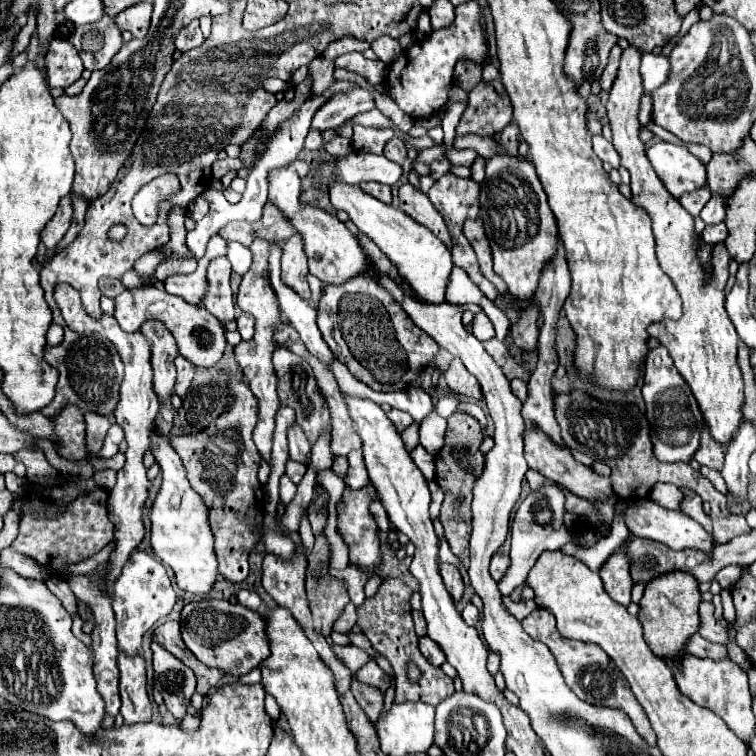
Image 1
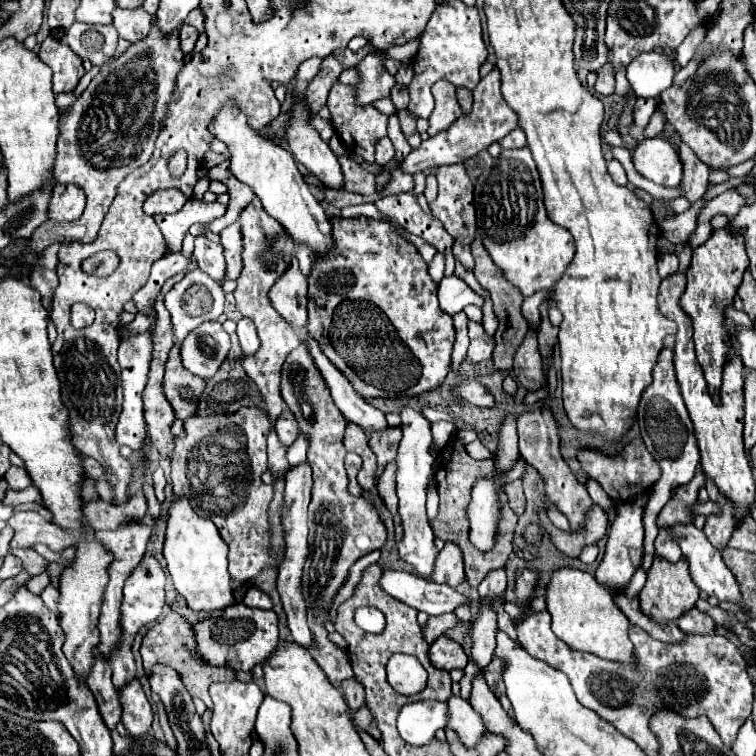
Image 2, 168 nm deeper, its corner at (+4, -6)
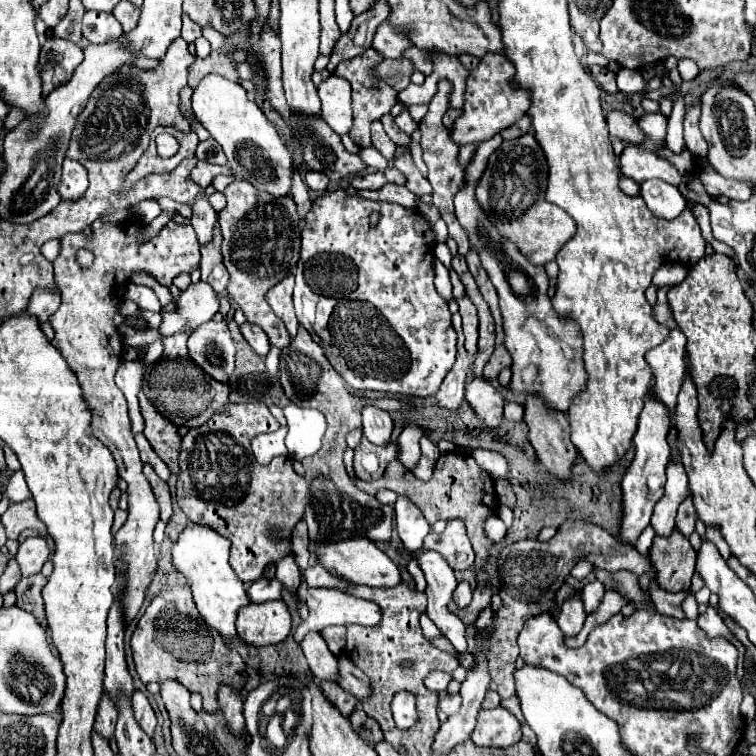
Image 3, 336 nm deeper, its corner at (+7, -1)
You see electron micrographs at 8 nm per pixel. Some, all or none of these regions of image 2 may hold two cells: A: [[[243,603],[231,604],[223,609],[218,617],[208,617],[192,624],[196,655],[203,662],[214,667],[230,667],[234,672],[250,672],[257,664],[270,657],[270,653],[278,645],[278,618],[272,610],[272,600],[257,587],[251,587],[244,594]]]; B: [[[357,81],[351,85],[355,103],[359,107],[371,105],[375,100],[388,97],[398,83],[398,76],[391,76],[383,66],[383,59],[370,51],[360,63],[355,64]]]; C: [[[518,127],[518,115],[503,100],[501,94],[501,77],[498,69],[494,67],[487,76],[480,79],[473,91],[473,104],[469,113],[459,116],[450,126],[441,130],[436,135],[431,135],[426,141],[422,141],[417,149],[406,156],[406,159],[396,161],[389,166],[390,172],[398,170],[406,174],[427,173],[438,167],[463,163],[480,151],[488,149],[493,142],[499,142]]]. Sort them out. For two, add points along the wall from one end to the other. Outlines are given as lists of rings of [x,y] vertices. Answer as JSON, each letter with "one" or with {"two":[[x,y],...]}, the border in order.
{"A":{"two":[[243,603],[250,607],[271,609]]},"B":"one","C":"one"}

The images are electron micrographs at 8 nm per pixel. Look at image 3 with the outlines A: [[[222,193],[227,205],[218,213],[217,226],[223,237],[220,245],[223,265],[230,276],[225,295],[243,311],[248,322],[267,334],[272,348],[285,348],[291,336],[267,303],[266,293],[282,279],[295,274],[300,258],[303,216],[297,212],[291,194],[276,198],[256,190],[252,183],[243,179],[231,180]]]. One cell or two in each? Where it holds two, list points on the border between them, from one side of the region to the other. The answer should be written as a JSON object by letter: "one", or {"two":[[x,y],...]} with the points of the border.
{"A":"one"}

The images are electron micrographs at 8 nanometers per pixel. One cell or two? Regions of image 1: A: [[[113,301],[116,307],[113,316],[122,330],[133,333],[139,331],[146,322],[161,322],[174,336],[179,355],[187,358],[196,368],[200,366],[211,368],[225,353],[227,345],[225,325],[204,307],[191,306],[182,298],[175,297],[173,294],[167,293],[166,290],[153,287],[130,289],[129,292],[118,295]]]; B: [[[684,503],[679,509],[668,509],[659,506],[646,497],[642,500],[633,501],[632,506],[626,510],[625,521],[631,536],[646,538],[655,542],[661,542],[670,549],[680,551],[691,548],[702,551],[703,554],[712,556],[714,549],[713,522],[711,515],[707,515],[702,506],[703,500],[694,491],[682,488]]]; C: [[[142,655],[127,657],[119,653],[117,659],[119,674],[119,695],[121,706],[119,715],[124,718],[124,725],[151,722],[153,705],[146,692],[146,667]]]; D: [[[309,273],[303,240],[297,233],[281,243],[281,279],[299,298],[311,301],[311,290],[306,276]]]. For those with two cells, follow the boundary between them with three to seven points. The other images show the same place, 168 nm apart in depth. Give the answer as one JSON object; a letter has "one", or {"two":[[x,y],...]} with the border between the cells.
{"A":"one","B":{"two":[[678,509],[687,513],[711,534]]},"C":"one","D":"one"}

